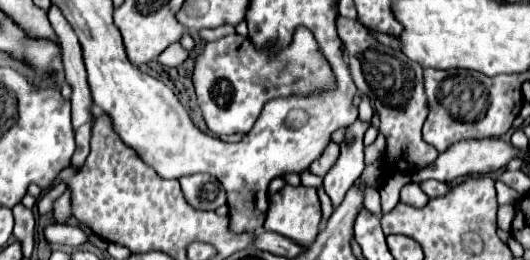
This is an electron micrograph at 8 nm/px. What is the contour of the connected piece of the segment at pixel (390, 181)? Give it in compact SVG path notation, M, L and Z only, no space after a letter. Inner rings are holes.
M389 174L389 176L387 176L387 182L379 188L383 214L387 214L393 206L397 206L397 202L399 202L399 190L401 190L401 186L407 184L407 182L411 182L409 174Z

